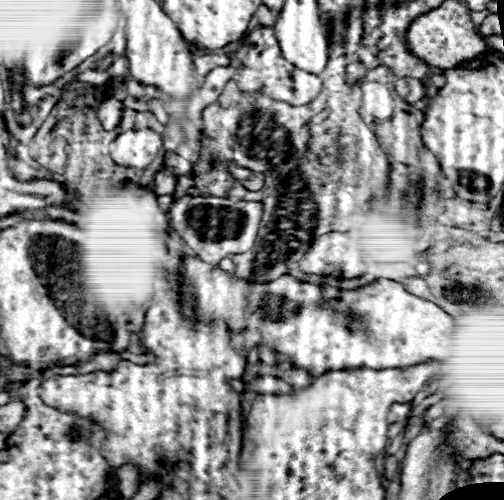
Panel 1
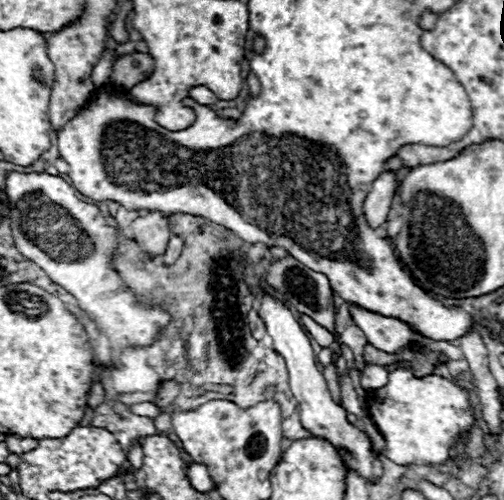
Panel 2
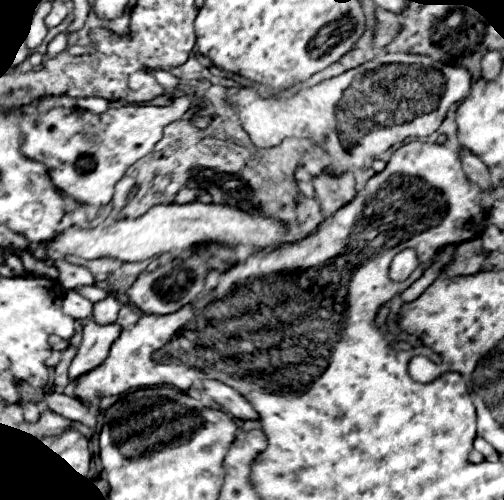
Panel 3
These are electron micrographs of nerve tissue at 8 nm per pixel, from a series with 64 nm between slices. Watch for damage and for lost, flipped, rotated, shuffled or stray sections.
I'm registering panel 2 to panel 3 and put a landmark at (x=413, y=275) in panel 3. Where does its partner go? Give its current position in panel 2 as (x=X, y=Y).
(x=185, y=102)

